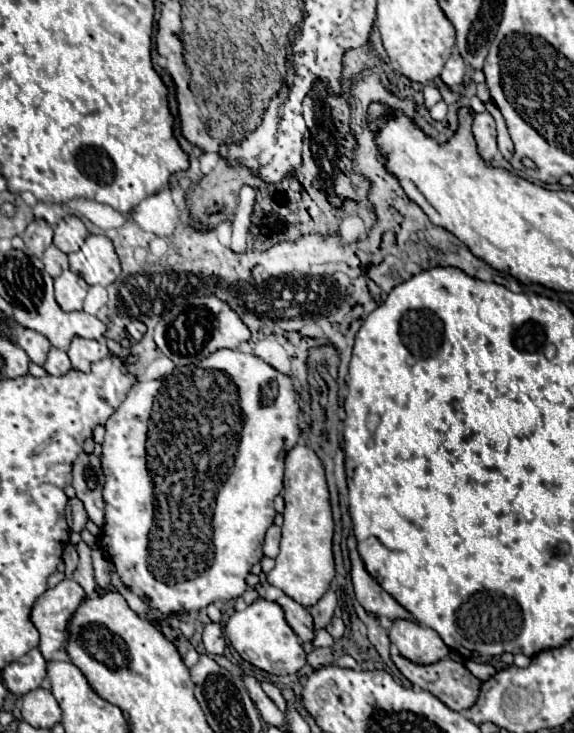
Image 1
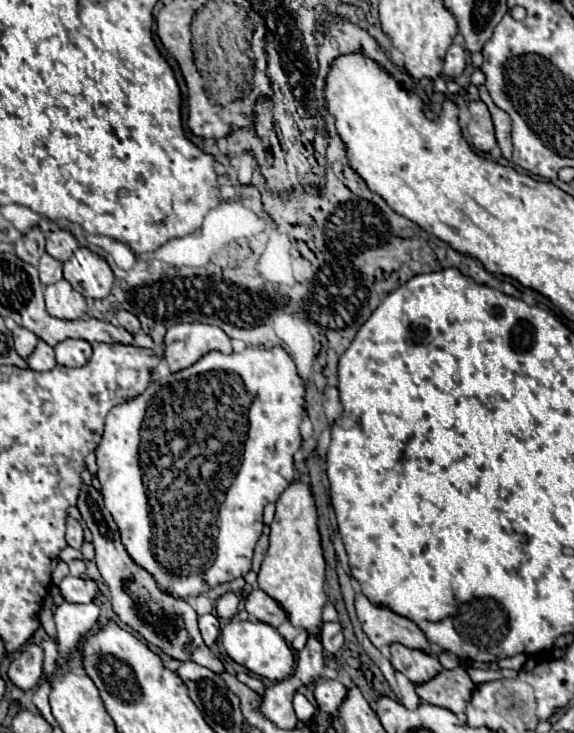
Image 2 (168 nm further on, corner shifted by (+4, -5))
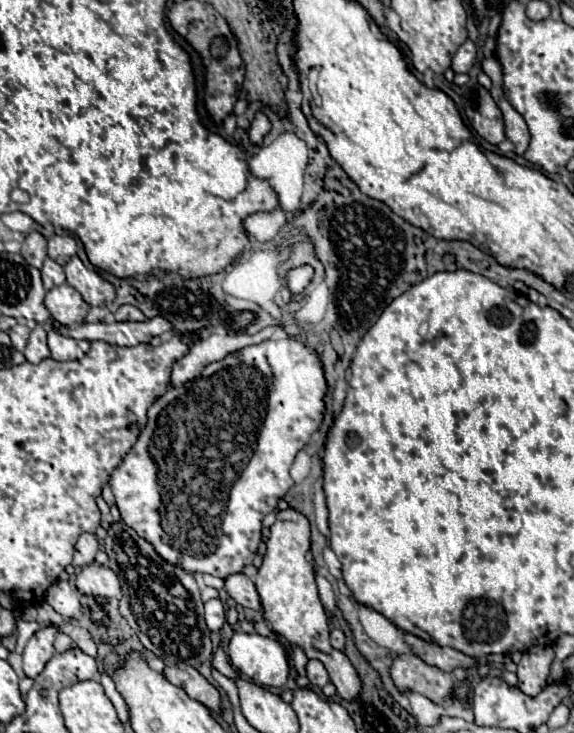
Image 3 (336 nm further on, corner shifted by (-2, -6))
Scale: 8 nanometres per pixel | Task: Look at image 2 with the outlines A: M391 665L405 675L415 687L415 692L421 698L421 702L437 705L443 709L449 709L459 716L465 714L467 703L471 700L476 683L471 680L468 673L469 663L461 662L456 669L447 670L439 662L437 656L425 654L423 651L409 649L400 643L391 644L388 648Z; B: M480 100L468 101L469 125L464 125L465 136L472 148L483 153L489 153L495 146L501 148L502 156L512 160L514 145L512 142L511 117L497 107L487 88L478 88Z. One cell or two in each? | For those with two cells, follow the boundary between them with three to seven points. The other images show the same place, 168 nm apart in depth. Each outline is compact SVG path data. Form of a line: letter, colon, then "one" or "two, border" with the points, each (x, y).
A: two, border (444, 670), (430, 678), (416, 686)
B: two, border (480, 99), (489, 111), (495, 139), (498, 144)

